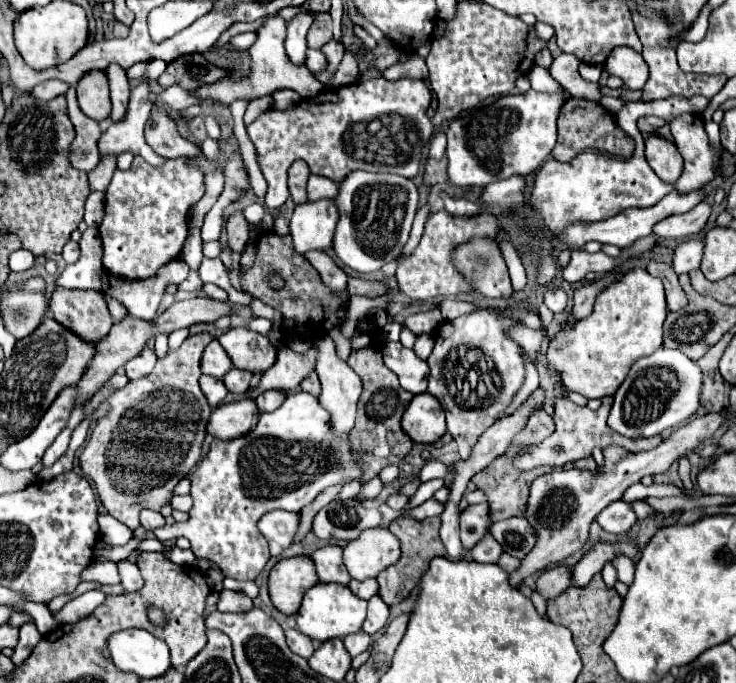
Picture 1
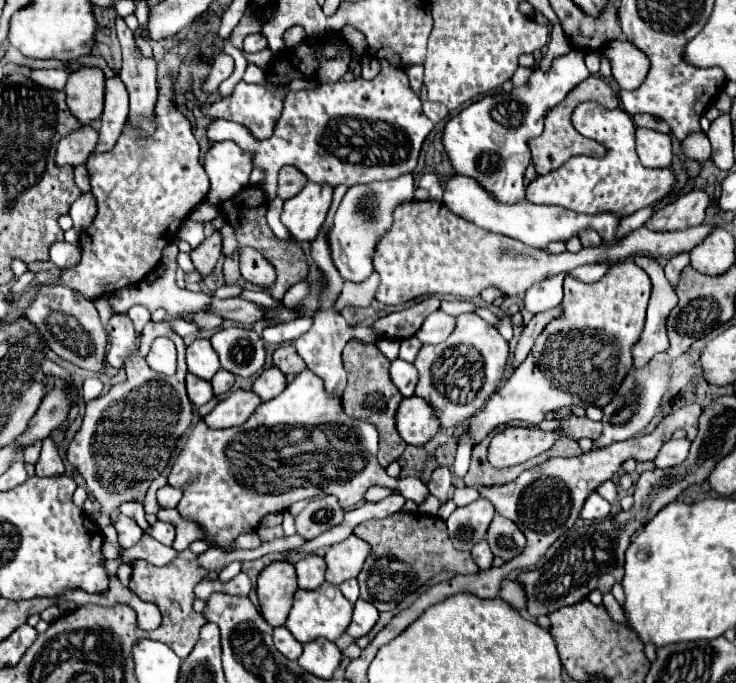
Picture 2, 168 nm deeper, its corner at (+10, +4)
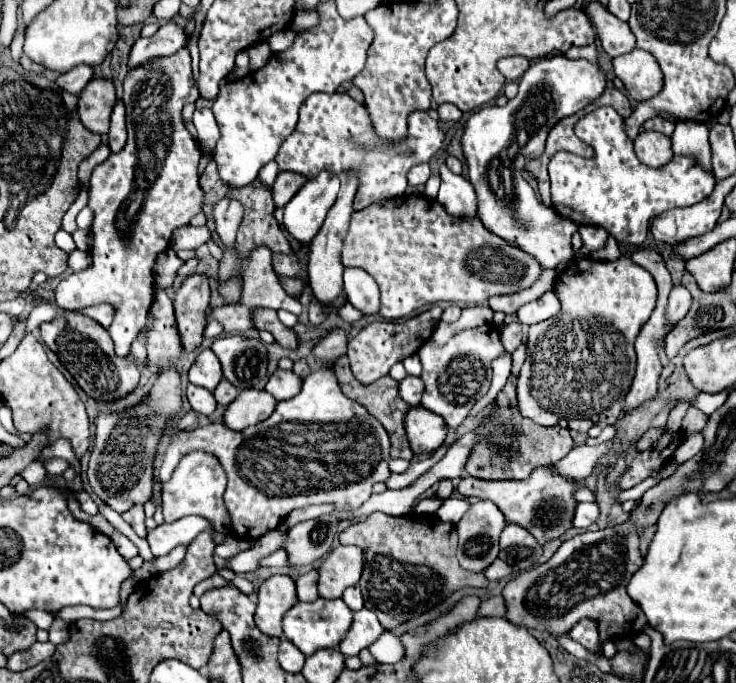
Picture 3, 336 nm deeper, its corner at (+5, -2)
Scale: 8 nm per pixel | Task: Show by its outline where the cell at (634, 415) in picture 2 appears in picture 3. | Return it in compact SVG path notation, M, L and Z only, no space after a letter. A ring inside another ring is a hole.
M606 441L606 443L600 443L600 445L582 445L580 449L582 451L576 451L576 447L560 461L556 463L554 467L558 469L558 473L566 475L568 479L586 479L592 471L594 471L594 465L600 461L600 457L608 455L614 447L614 441Z

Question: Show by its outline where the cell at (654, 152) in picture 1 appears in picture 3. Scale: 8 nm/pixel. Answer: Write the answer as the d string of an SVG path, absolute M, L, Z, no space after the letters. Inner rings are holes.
M642 131L634 139L634 151L644 165L654 169L666 165L674 157L670 137L662 133L654 133L654 131Z

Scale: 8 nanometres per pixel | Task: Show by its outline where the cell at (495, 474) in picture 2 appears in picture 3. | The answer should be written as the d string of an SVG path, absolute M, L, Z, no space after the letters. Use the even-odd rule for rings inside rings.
M520 345L512 353L512 373L508 377L508 383L504 385L504 389L498 393L498 397L494 401L500 407L500 411L494 417L490 417L492 413L480 417L480 423L476 427L480 445L474 449L474 455L466 463L468 475L472 475L476 479L488 479L488 481L526 479L532 473L534 467L558 463L560 459L564 459L574 449L574 439L572 439L568 429L564 429L560 425L540 427L534 421L518 415L518 409L516 409L516 379L518 379L522 363L526 359L526 351L528 351L528 347Z

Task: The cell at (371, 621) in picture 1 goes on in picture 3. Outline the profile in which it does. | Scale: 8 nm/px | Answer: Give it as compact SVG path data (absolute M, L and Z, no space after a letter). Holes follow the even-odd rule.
M360 609L358 613L354 613L354 623L348 635L342 639L340 651L344 655L358 655L362 649L374 643L382 633L384 627L378 623L378 617L368 609Z

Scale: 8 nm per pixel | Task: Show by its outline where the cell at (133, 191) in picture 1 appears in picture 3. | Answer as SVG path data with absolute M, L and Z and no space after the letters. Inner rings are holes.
M180 49L176 55L156 59L138 67L134 75L124 79L124 105L128 123L128 141L122 151L112 153L104 163L92 171L90 179L90 201L88 207L94 211L92 223L92 265L84 271L72 273L56 287L56 303L64 309L84 309L98 303L110 303L116 309L116 317L108 328L114 351L118 357L126 357L134 335L146 325L148 307L154 299L154 263L158 253L170 247L174 229L188 225L194 215L204 207L204 193L198 181L198 165L202 151L198 141L190 135L182 119L182 107L198 99L198 89L192 77L190 53Z

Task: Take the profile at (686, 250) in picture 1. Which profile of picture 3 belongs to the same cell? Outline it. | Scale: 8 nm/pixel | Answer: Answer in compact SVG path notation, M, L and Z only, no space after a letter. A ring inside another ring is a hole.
M682 283L680 285L674 285L672 287L672 293L670 293L670 301L668 301L670 327L674 327L674 323L680 321L686 315L686 311L690 309L690 303L692 303L690 291Z

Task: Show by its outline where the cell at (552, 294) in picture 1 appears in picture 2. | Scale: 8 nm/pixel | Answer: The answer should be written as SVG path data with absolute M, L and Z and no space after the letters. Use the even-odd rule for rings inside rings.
M559 273L557 277L549 277L533 287L529 287L523 297L523 307L533 315L557 307L563 299L563 279L567 275L569 273Z

